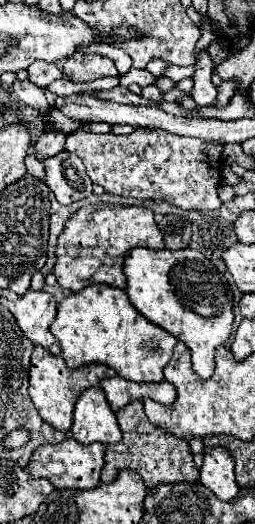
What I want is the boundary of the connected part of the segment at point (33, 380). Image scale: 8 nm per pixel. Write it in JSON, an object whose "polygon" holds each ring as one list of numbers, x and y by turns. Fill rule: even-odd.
{"polygon":[[35,346,29,368,29,396,45,422,49,422,57,430,69,430,77,396,85,388,97,386,103,378,115,375,116,371,105,364,85,364,79,368,69,368,61,356,53,356,45,348]]}

